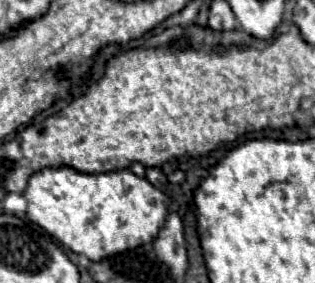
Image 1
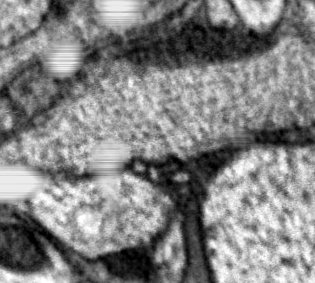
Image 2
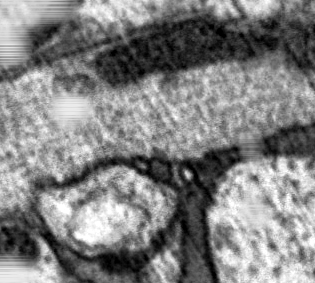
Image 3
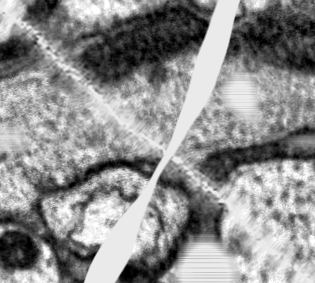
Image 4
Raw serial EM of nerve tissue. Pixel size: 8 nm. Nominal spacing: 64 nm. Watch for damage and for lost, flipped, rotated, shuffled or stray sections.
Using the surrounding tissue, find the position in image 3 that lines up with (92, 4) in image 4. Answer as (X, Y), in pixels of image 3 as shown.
(104, 12)

